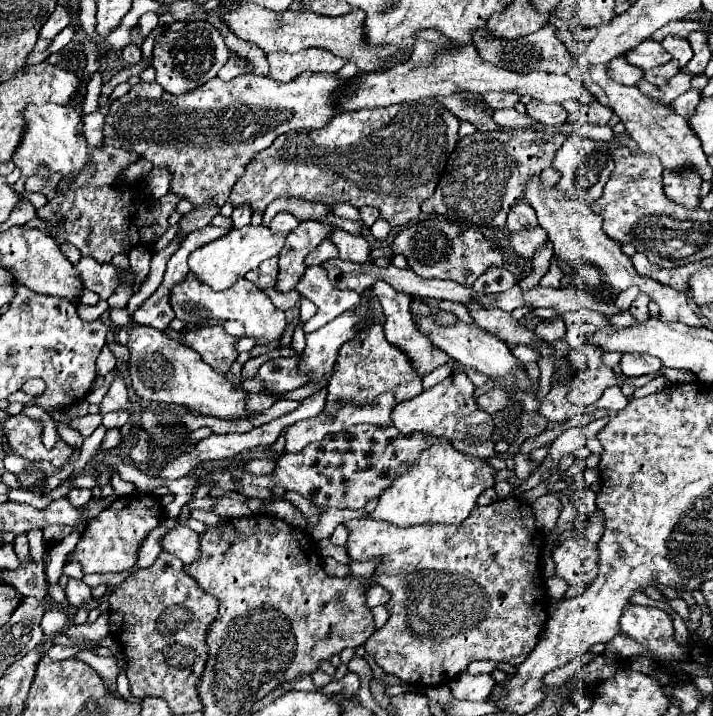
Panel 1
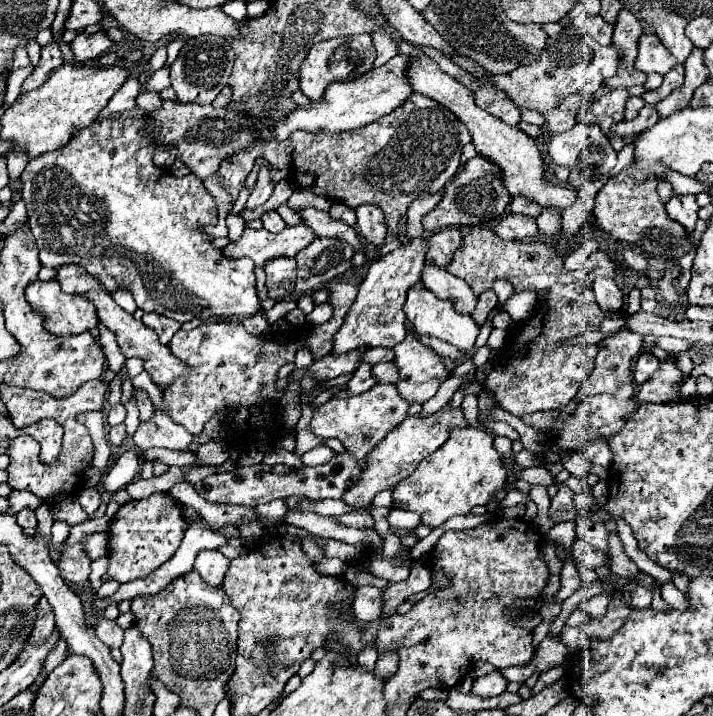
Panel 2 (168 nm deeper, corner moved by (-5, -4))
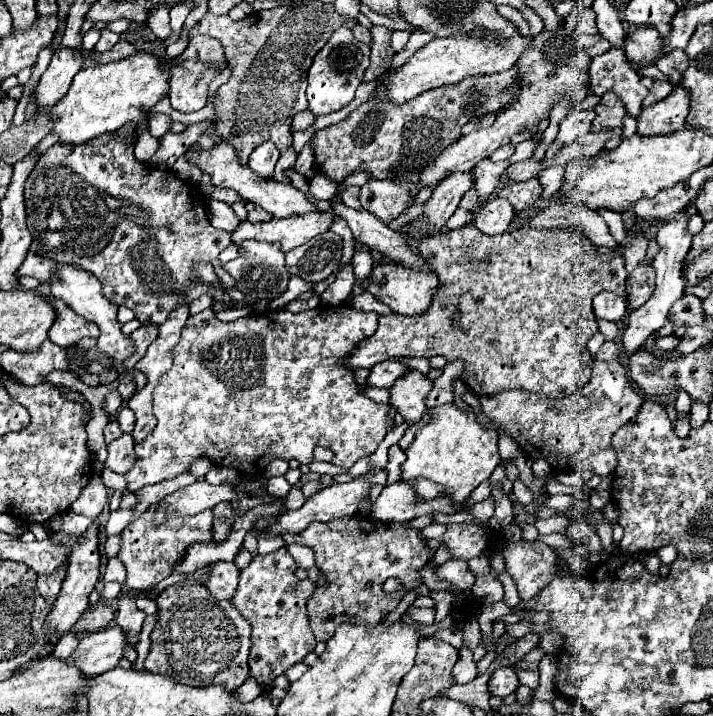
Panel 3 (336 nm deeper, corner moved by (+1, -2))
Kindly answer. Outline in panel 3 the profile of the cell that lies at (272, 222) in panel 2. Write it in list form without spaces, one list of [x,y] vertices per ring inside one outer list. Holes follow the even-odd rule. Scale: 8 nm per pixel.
[[[248,203],[248,205],[246,205],[246,209],[248,209],[248,221],[250,221],[250,223],[264,223],[264,221],[272,221],[272,215],[268,215],[262,207],[258,207],[258,205],[254,205],[254,203]]]

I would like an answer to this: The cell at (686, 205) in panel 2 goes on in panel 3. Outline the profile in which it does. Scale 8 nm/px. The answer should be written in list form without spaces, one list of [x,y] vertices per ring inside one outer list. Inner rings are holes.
[[[680,211],[674,215],[674,219],[666,221],[660,225],[658,229],[658,235],[656,235],[656,241],[658,241],[658,247],[660,251],[656,253],[652,265],[656,269],[656,291],[652,293],[652,297],[638,309],[634,309],[628,319],[626,319],[626,327],[624,327],[624,333],[622,333],[622,345],[626,349],[626,353],[634,353],[638,351],[638,347],[654,333],[658,331],[664,321],[666,321],[666,315],[672,307],[672,303],[676,299],[682,297],[684,293],[684,281],[680,279],[680,267],[682,267],[682,259],[684,255],[690,251],[690,245],[692,245],[692,235],[688,233],[688,213],[686,211]]]

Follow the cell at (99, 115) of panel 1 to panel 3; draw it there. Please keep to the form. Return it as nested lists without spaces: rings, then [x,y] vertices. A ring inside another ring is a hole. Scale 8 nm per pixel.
[[[178,3],[176,7],[172,7],[170,9],[170,19],[172,19],[172,31],[170,31],[170,35],[162,41],[162,45],[164,47],[168,47],[170,43],[174,43],[174,37],[180,37],[180,29],[182,29],[182,25],[184,25],[184,19],[188,17],[188,13],[190,13],[190,5],[186,5],[186,3]]]

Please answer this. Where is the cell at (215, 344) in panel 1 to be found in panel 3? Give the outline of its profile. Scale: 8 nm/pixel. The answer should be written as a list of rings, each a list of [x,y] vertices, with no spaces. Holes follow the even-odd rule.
[[[316,307],[310,311],[302,311],[302,313],[290,313],[290,311],[276,311],[276,313],[262,313],[262,315],[248,315],[230,323],[220,321],[212,309],[206,309],[194,317],[188,317],[186,327],[182,329],[182,337],[178,341],[178,345],[174,347],[174,365],[172,369],[162,375],[158,387],[154,389],[154,415],[158,419],[158,425],[154,427],[154,431],[148,435],[148,439],[144,439],[142,443],[136,445],[136,463],[134,467],[126,473],[126,481],[128,481],[128,489],[130,491],[140,491],[146,485],[154,485],[158,481],[176,477],[184,471],[190,469],[190,461],[196,457],[210,457],[216,465],[222,467],[234,467],[236,471],[242,471],[244,475],[256,475],[262,473],[264,467],[274,458],[281,458],[289,461],[294,457],[301,464],[309,465],[314,459],[313,452],[316,445],[324,445],[330,447],[334,451],[334,459],[332,463],[342,465],[344,469],[350,469],[358,459],[372,455],[376,451],[376,447],[380,445],[380,441],[386,437],[386,433],[392,429],[392,421],[390,421],[390,405],[382,405],[376,403],[372,399],[368,399],[366,395],[358,391],[358,385],[354,381],[354,373],[350,369],[346,369],[342,365],[342,359],[346,355],[350,355],[350,351],[354,349],[354,345],[364,339],[370,337],[376,331],[378,325],[378,313],[372,311],[358,311],[354,307]]]

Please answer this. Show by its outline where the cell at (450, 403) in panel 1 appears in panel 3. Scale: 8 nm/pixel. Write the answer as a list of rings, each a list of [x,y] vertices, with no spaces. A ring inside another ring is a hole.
[[[368,469],[364,475],[358,475],[354,479],[350,479],[348,483],[334,483],[326,489],[322,489],[320,493],[312,495],[300,509],[296,511],[284,511],[280,517],[278,517],[278,523],[274,523],[274,527],[268,527],[270,531],[274,531],[276,535],[280,535],[282,531],[288,531],[288,533],[298,533],[298,531],[304,531],[308,527],[308,523],[312,521],[332,521],[332,519],[340,519],[340,517],[352,517],[356,515],[360,503],[370,497],[370,489],[372,489],[372,481],[370,477],[376,473],[376,469]]]

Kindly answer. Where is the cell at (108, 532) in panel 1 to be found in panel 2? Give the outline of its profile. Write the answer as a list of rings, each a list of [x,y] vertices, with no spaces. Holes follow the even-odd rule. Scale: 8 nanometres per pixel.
[[[154,493],[150,499],[130,501],[122,505],[108,531],[110,535],[108,575],[118,583],[148,577],[154,569],[164,565],[176,553],[188,527],[190,523],[184,515],[184,507],[180,507],[180,503],[168,493]]]

